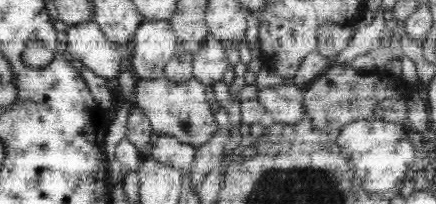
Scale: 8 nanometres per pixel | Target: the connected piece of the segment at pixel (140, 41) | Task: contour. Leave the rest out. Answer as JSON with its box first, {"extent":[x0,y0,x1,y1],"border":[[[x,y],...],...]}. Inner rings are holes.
{"extent":[132,20,179,80],"border":[[[168,20],[144,21],[137,28],[132,44],[132,71],[139,80],[163,77],[164,66],[179,47]]]}

